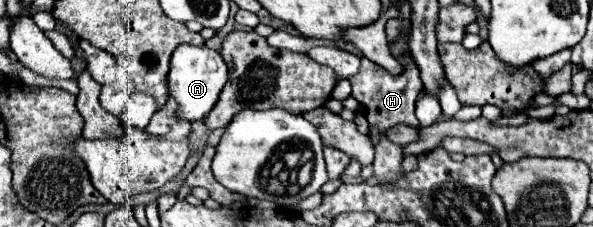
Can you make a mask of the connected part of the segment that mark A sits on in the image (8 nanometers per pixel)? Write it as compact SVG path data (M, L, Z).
M180 44L180 48L176 48L176 52L172 54L168 86L170 86L170 94L178 102L178 114L182 118L190 122L206 118L206 114L218 102L226 82L228 82L228 66L224 64L224 58L220 56L218 50L212 50L206 44L202 46Z

